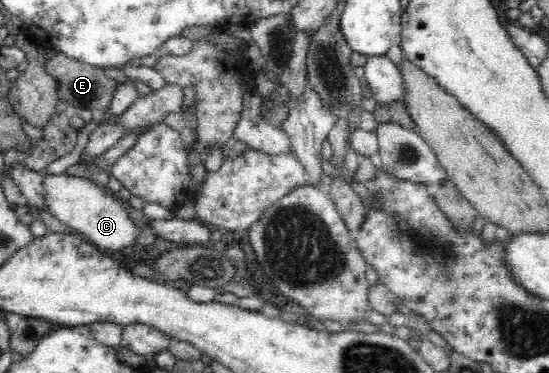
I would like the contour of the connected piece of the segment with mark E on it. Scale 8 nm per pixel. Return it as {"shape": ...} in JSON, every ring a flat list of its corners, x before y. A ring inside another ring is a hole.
{"shape":[[61,53,46,59,44,68,46,73,52,76,58,84,56,92,58,100,65,103,70,112,76,109,105,111,107,106,111,104,116,82,105,74,104,69,94,65,86,65]]}

